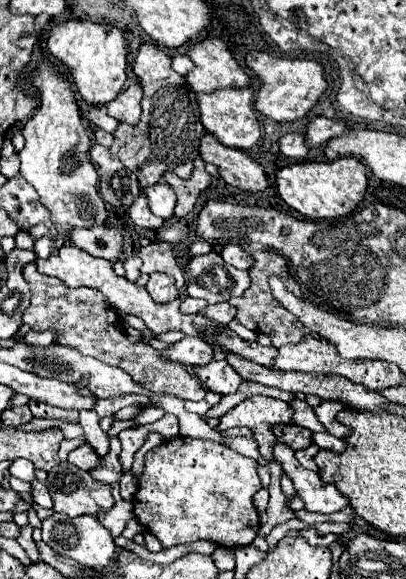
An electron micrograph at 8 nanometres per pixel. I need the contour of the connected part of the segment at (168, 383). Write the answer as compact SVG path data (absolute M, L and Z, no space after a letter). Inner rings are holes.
M28 263L22 275L30 285L30 301L32 301L30 307L24 311L22 323L30 325L34 331L54 329L60 335L56 343L74 347L82 355L90 355L102 363L120 367L150 393L168 393L184 401L204 399L206 391L202 383L198 383L198 379L192 373L188 373L184 365L164 361L160 353L150 345L146 345L144 341L138 343L128 341L128 337L122 331L122 323L116 309L110 303L106 303L100 291L94 291L90 287L70 289L58 277L46 277L38 273L36 263Z

